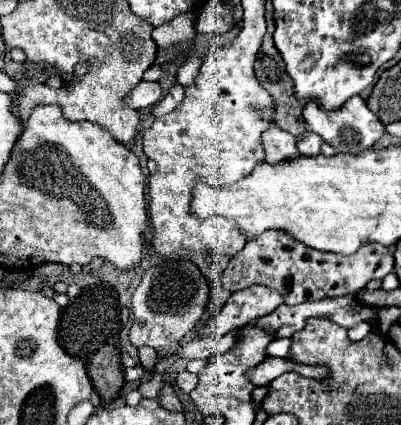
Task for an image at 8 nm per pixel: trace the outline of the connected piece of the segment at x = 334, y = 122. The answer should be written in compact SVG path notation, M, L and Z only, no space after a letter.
M354 95L350 101L346 101L346 105L342 105L342 109L332 109L330 113L318 107L316 101L310 101L304 107L304 121L306 121L308 131L320 135L324 143L332 145L338 153L350 153L350 149L370 149L384 135L384 125L368 109L366 101L360 95Z

